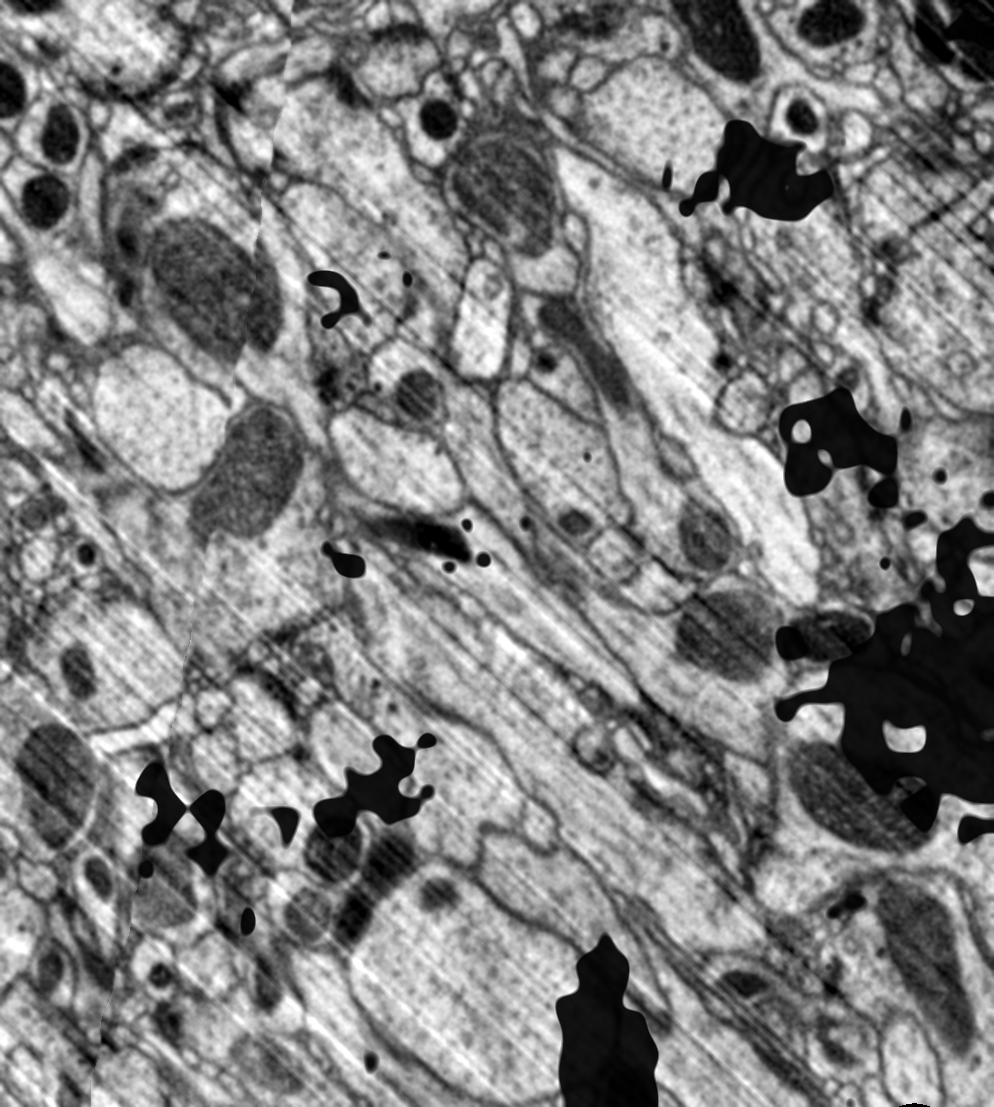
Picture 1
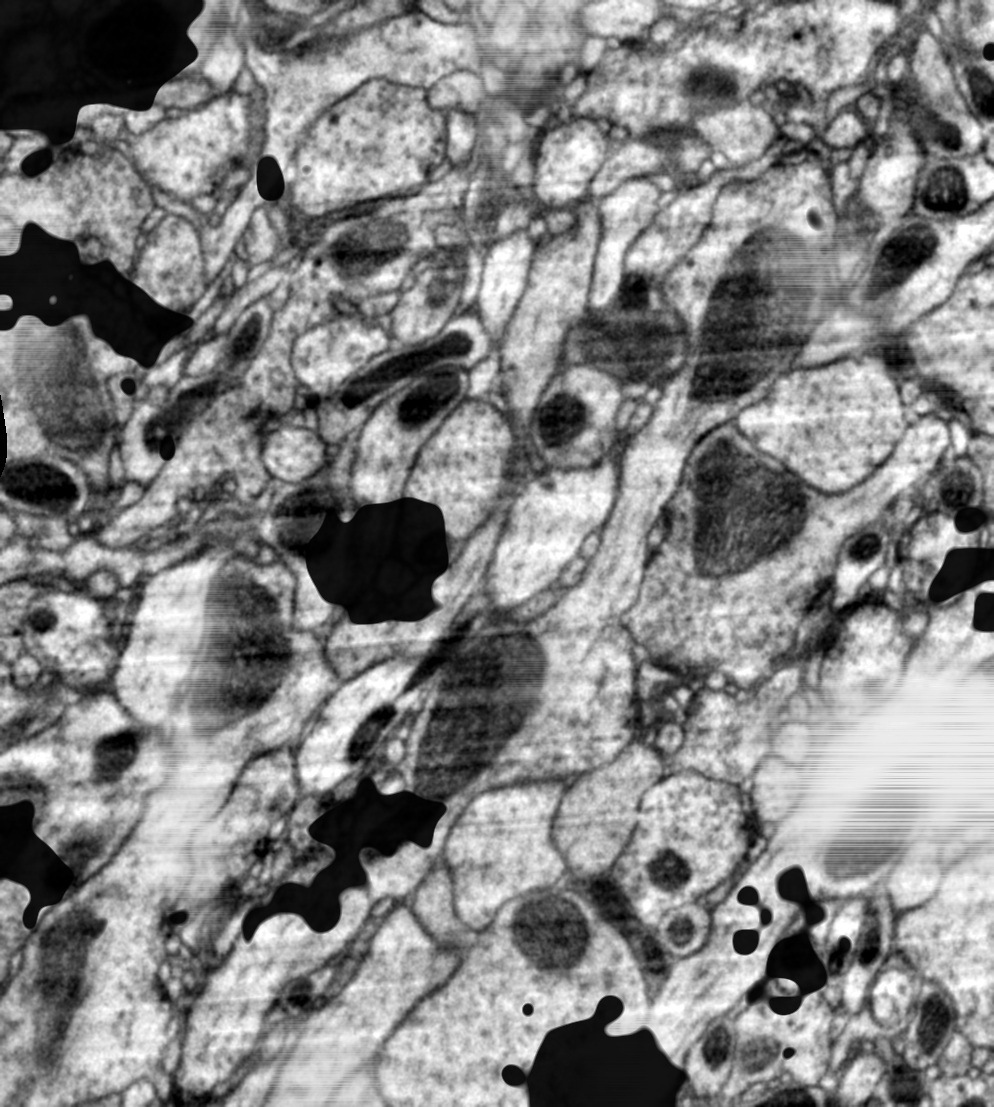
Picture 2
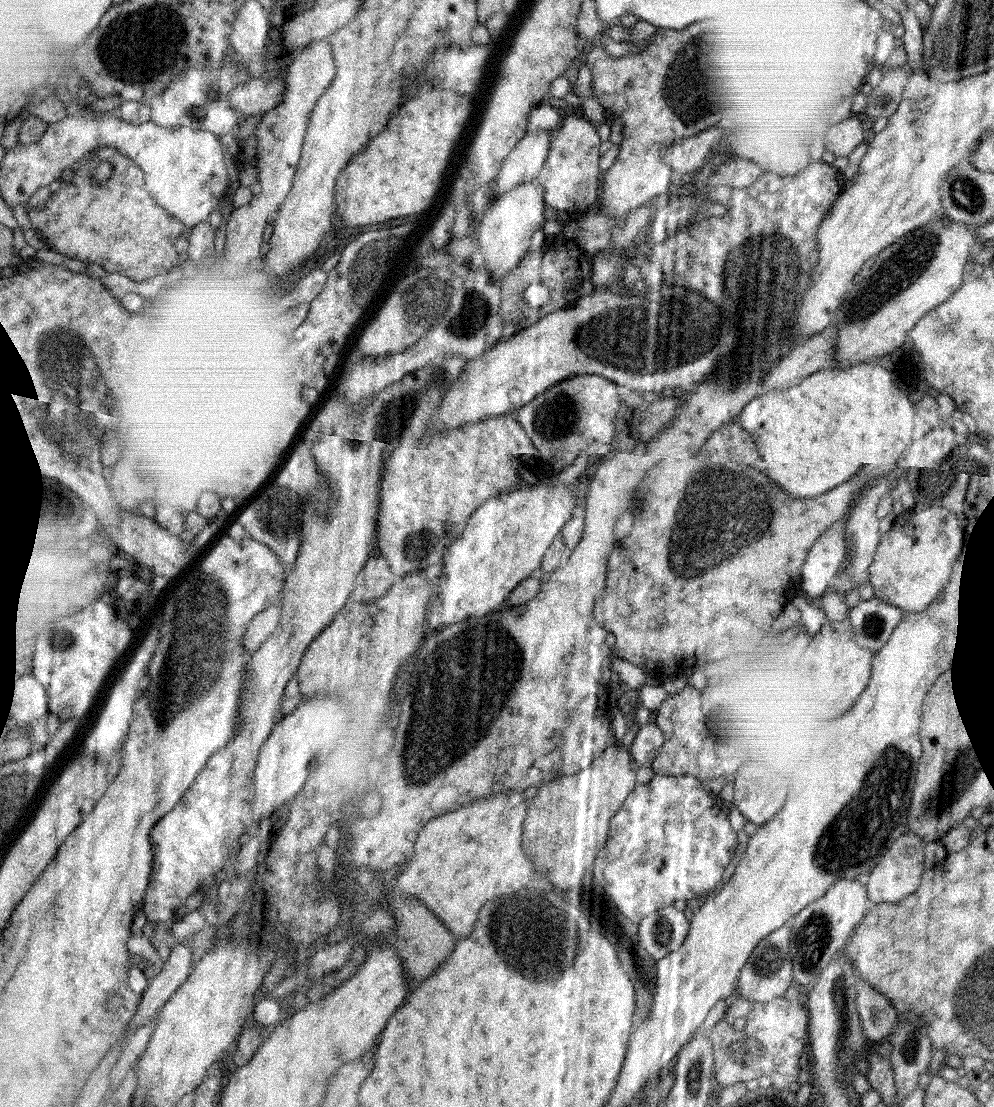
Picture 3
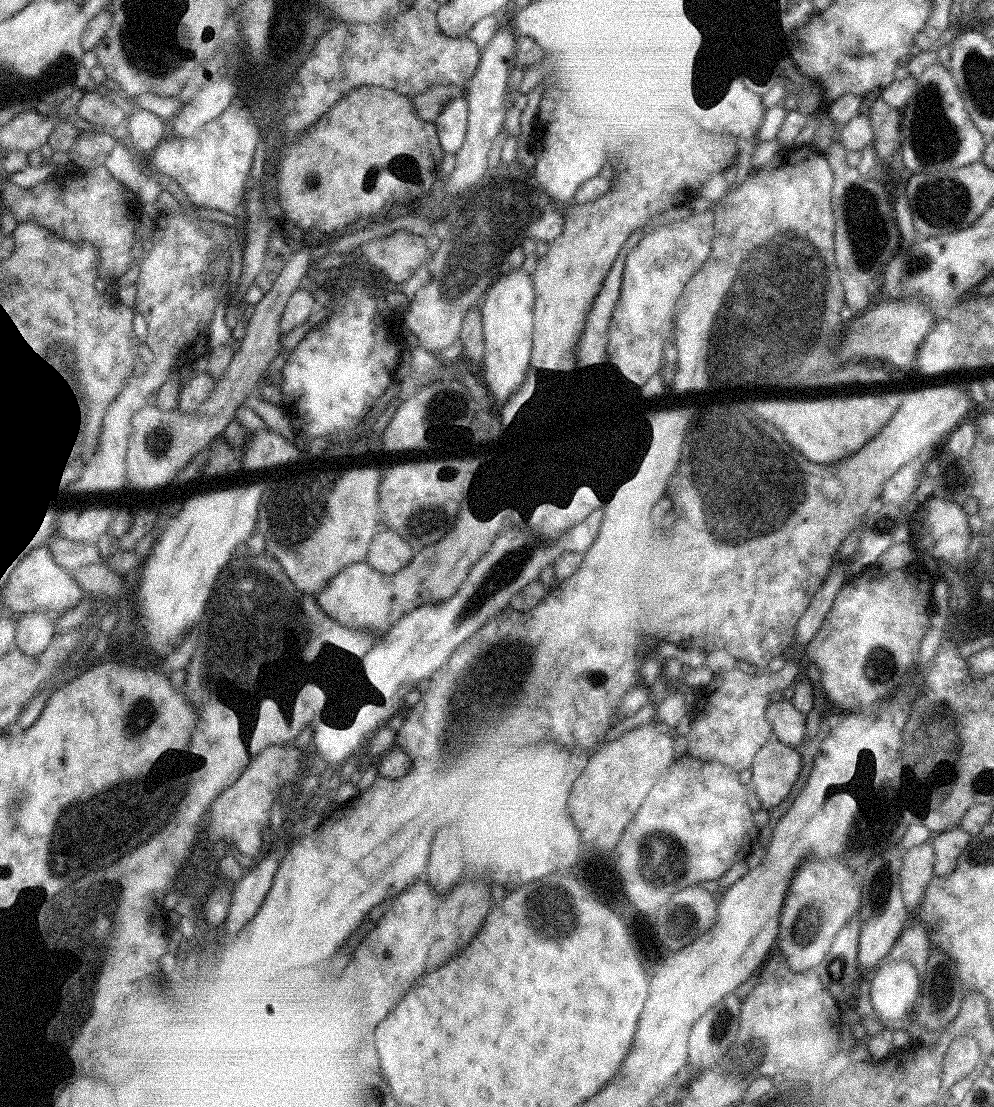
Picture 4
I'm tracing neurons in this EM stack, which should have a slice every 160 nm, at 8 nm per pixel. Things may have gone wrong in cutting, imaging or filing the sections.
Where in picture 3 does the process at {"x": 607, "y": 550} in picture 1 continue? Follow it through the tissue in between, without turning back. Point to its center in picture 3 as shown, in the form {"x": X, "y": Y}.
{"x": 373, "y": 579}

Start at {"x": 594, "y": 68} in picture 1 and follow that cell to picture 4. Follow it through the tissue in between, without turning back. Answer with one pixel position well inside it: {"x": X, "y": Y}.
{"x": 431, "y": 101}

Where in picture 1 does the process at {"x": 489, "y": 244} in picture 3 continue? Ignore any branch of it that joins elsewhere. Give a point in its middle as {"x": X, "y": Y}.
{"x": 478, "y": 344}

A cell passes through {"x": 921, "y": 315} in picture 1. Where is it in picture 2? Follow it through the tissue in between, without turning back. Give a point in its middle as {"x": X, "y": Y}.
{"x": 50, "y": 338}

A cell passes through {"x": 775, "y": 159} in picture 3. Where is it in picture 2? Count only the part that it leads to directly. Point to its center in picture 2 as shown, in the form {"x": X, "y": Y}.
{"x": 743, "y": 133}

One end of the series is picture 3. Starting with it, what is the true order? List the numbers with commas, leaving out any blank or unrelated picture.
3, 2, 4, 1

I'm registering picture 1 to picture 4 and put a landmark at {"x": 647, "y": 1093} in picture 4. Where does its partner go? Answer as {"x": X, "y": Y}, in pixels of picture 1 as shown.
{"x": 348, "y": 1084}

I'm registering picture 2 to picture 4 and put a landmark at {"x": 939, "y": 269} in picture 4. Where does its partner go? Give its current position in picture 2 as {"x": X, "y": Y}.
{"x": 937, "y": 252}

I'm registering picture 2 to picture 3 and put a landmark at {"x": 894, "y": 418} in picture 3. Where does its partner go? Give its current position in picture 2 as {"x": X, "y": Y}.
{"x": 884, "y": 419}

